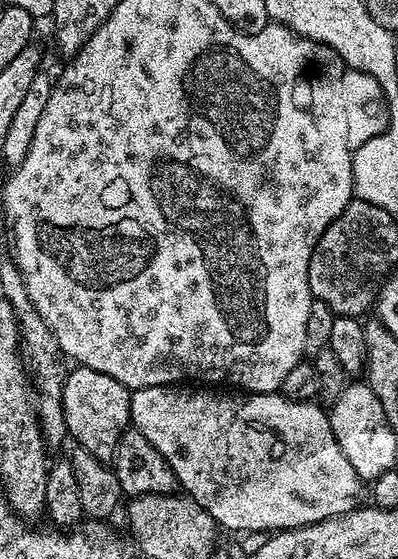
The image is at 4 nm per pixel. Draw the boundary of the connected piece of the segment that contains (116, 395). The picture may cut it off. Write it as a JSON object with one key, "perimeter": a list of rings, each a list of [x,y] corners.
{"perimeter":[[[85,365],[73,368],[64,378],[63,403],[66,415],[68,437],[76,440],[81,449],[90,451],[98,460],[108,463],[115,458],[124,430],[129,428],[132,420],[130,390],[118,379],[110,379],[110,375],[102,375],[102,371],[94,371]]]}

